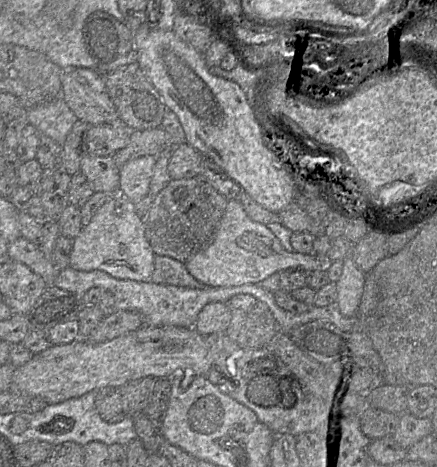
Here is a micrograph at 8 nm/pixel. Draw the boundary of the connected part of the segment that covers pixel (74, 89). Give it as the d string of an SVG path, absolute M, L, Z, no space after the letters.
M92 69L65 70L61 97L77 119L87 124L98 125L120 119L108 93L105 77Z

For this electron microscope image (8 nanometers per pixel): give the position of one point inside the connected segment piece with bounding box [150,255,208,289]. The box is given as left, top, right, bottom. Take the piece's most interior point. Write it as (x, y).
(167, 270)

